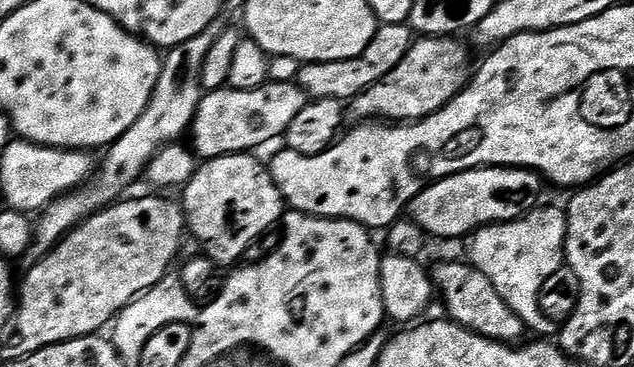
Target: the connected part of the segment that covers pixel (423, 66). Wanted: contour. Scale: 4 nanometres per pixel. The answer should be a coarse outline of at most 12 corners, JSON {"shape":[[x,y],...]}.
{"shape":[[414,40],[387,79],[348,102],[357,123],[412,123],[471,80],[470,46]]}

